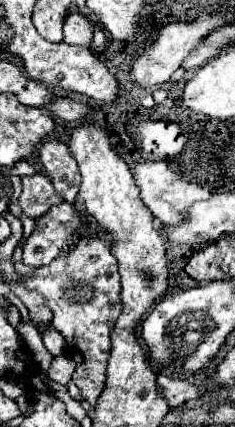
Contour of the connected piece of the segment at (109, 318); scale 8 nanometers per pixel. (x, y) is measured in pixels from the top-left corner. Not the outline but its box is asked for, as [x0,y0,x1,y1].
[23,238,121,406]

